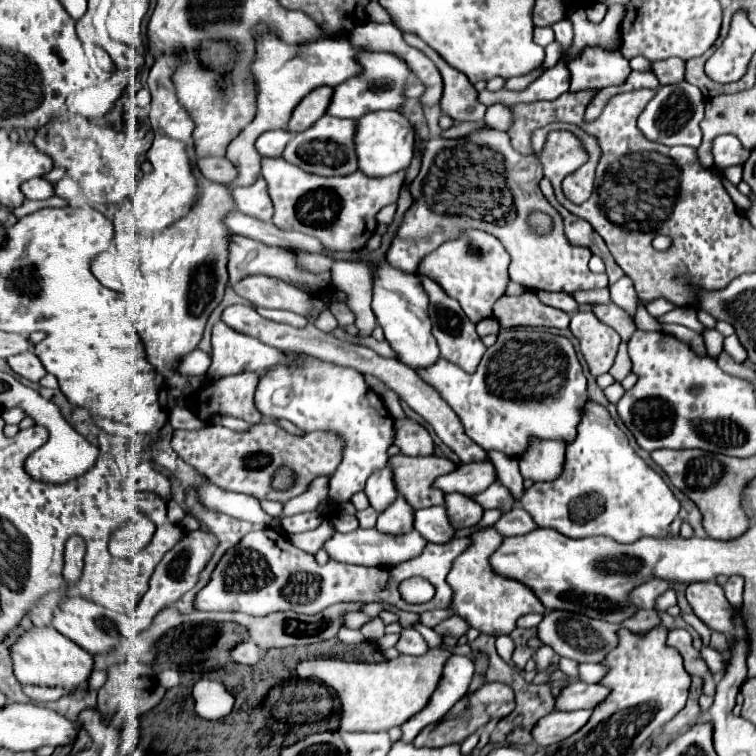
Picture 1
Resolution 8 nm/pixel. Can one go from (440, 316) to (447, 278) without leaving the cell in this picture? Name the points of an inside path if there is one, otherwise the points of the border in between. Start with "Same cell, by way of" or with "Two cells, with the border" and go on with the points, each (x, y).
Two cells, with the border (417, 272), (427, 275), (434, 279), (435, 282), (438, 282), (438, 285), (444, 289), (446, 295), (458, 301), (462, 311), (475, 324)

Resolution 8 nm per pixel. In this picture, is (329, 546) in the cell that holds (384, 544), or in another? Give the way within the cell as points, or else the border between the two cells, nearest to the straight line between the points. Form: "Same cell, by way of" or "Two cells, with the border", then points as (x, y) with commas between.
Same cell, by way of (356, 538)

